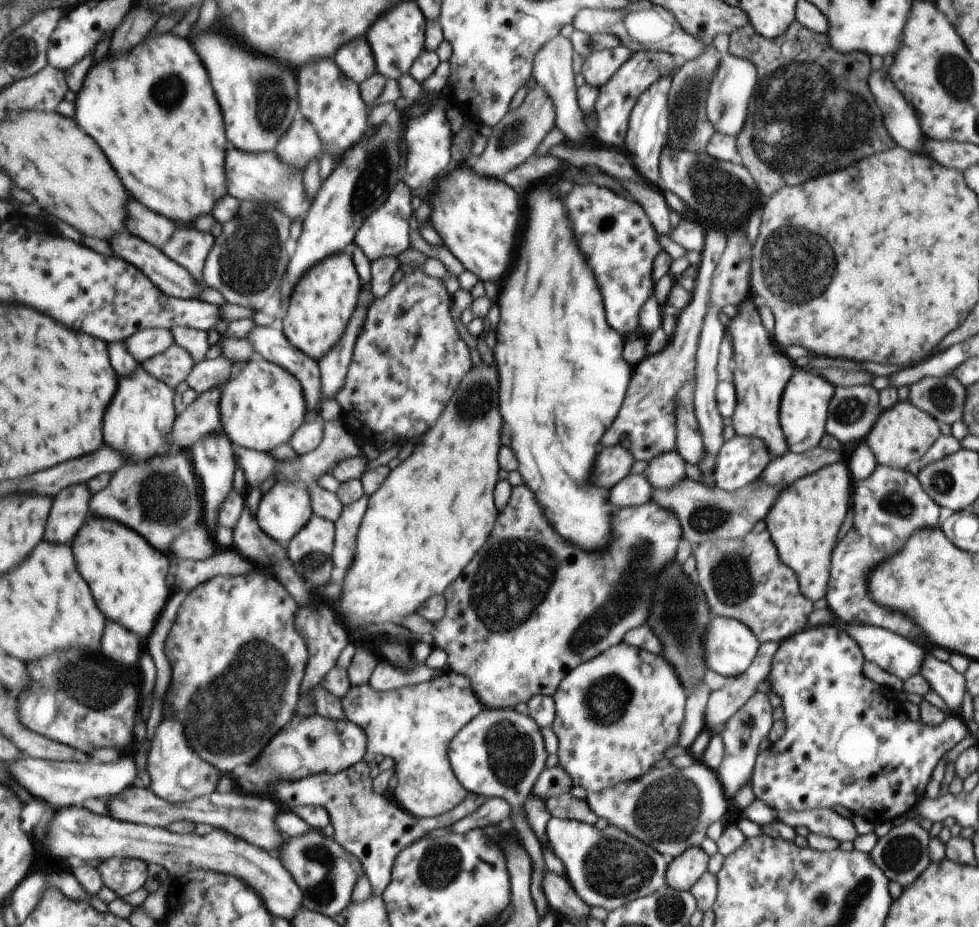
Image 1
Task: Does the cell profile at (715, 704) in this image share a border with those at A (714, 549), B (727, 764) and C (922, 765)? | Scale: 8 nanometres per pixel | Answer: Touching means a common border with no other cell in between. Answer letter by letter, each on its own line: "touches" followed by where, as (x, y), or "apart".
A: touches (770, 640)
B: touches (740, 705)
C: touches (770, 661)

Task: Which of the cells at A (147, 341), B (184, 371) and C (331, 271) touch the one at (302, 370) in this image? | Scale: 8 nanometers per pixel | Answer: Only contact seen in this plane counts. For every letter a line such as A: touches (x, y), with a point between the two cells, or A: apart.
A: apart
B: apart
C: touches (298, 347)

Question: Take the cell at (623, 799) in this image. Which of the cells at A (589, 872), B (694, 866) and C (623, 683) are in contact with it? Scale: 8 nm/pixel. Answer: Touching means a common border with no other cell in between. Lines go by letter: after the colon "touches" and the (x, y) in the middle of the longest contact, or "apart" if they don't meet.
A: touches (635, 837)
B: touches (684, 849)
C: touches (619, 783)

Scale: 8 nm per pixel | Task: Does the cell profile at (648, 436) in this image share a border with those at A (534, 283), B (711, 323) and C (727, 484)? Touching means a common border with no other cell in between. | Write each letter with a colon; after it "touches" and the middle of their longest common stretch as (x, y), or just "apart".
A: touches (620, 406)
B: touches (696, 342)
C: apart

